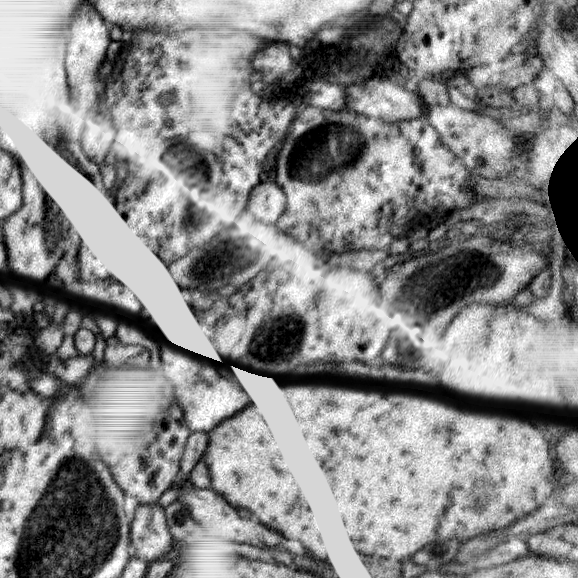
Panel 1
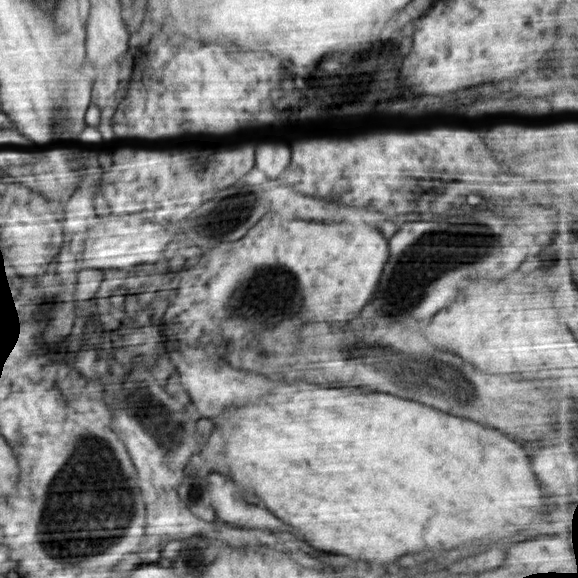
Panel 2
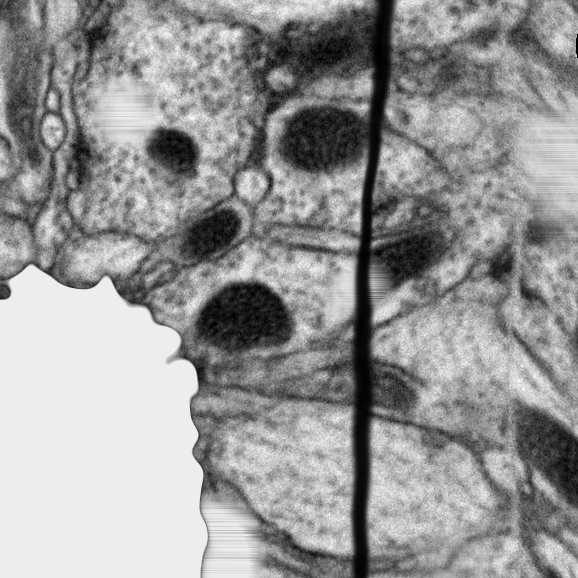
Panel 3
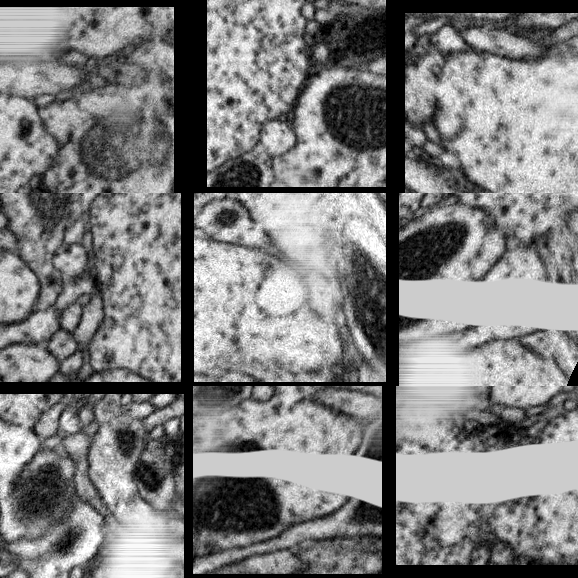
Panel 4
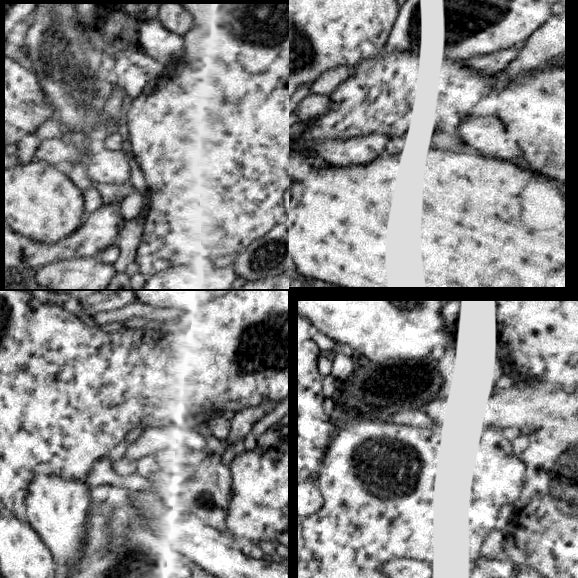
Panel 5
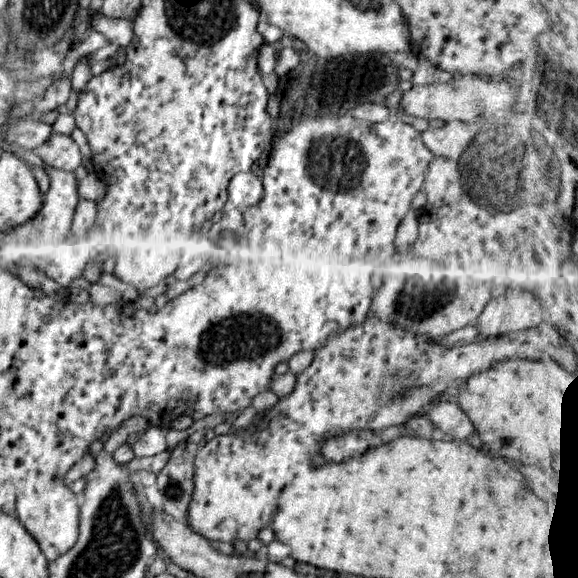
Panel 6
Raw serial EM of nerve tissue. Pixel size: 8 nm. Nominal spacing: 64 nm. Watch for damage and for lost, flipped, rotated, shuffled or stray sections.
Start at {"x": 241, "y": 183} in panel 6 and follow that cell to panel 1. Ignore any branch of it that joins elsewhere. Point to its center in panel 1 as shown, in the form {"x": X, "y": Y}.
{"x": 266, "y": 202}

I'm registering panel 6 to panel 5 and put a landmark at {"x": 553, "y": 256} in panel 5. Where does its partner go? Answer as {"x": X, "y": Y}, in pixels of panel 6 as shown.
{"x": 515, "y": 538}

